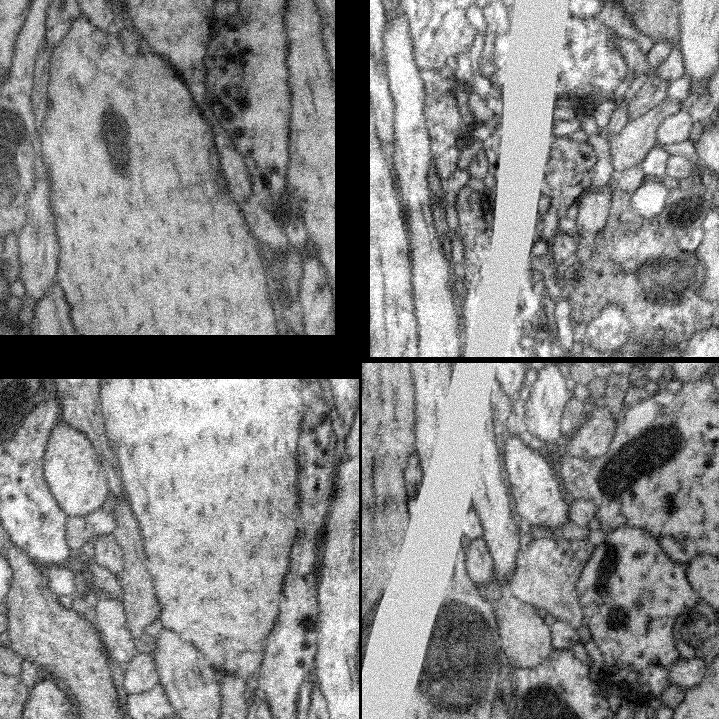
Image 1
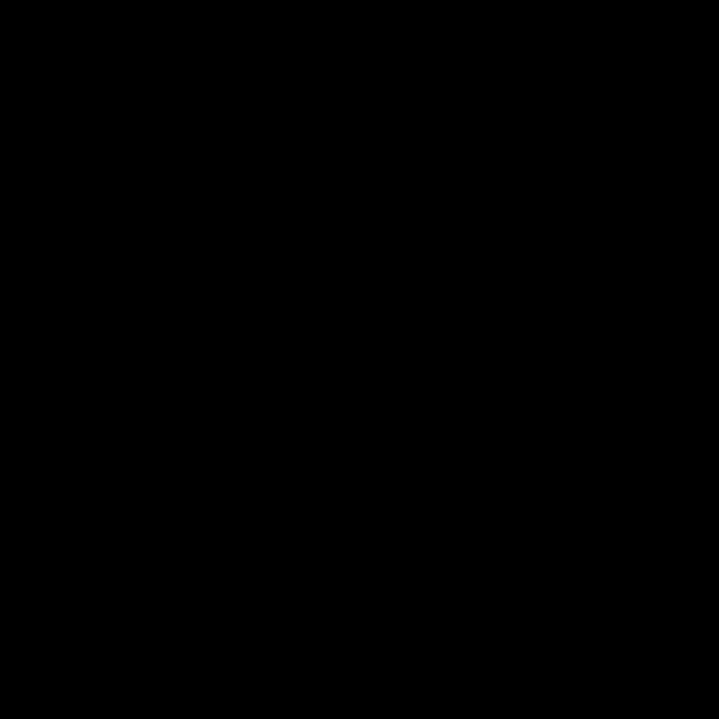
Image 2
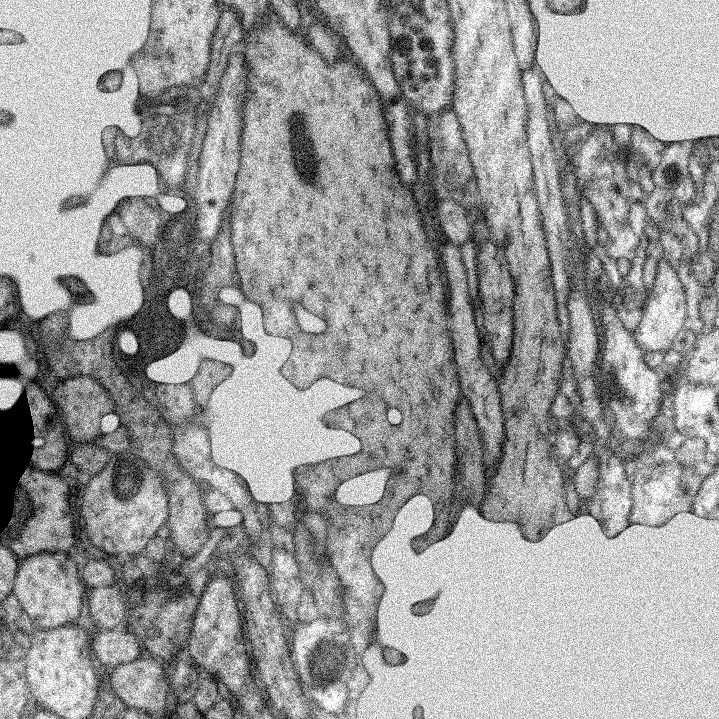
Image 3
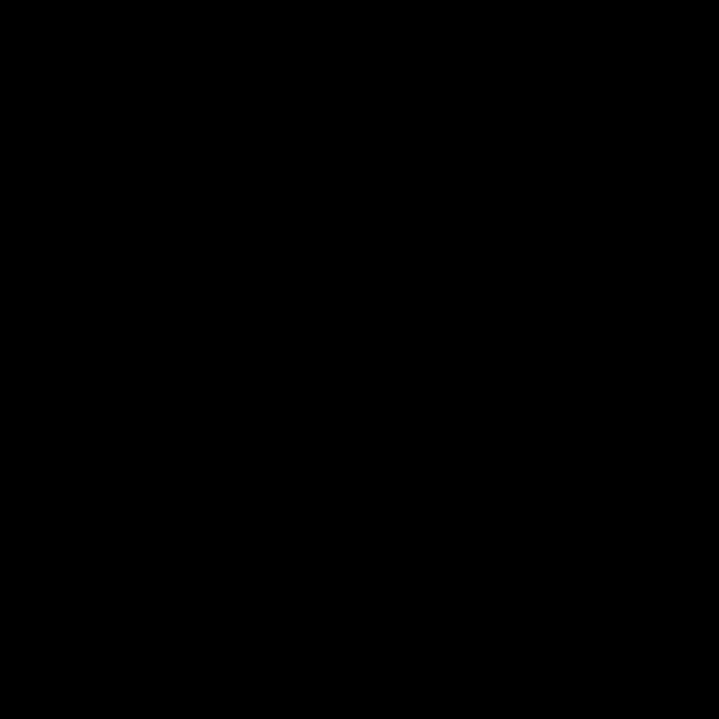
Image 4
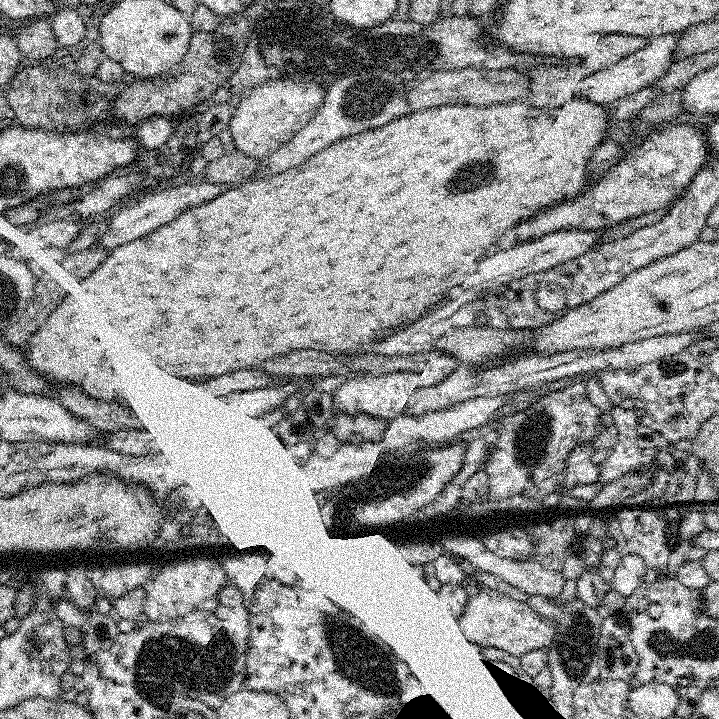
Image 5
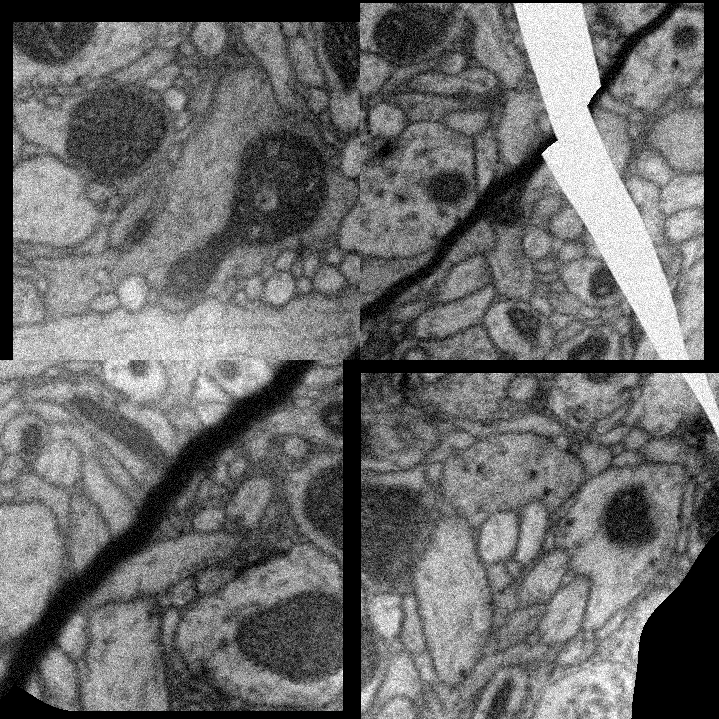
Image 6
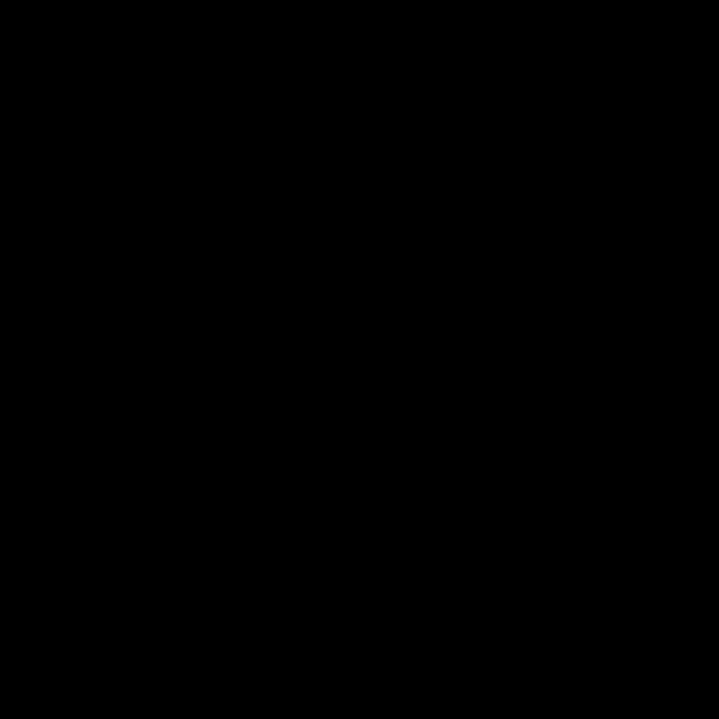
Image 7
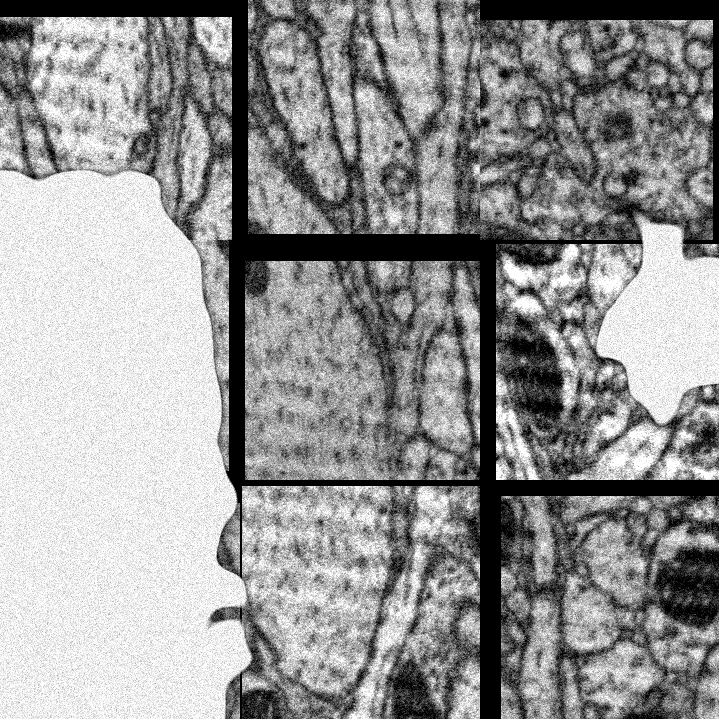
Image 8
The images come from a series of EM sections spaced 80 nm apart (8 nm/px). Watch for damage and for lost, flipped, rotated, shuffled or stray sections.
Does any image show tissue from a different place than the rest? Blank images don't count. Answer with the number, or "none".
6

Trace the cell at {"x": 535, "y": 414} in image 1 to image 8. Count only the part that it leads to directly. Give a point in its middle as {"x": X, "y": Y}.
{"x": 613, "y": 284}

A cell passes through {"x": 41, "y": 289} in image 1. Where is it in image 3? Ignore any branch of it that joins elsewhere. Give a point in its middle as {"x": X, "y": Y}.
{"x": 220, "y": 158}

